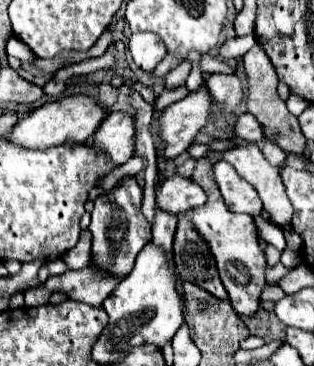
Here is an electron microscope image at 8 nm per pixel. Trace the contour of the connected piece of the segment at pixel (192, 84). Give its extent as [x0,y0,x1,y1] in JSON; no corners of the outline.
[186,52,204,92]

